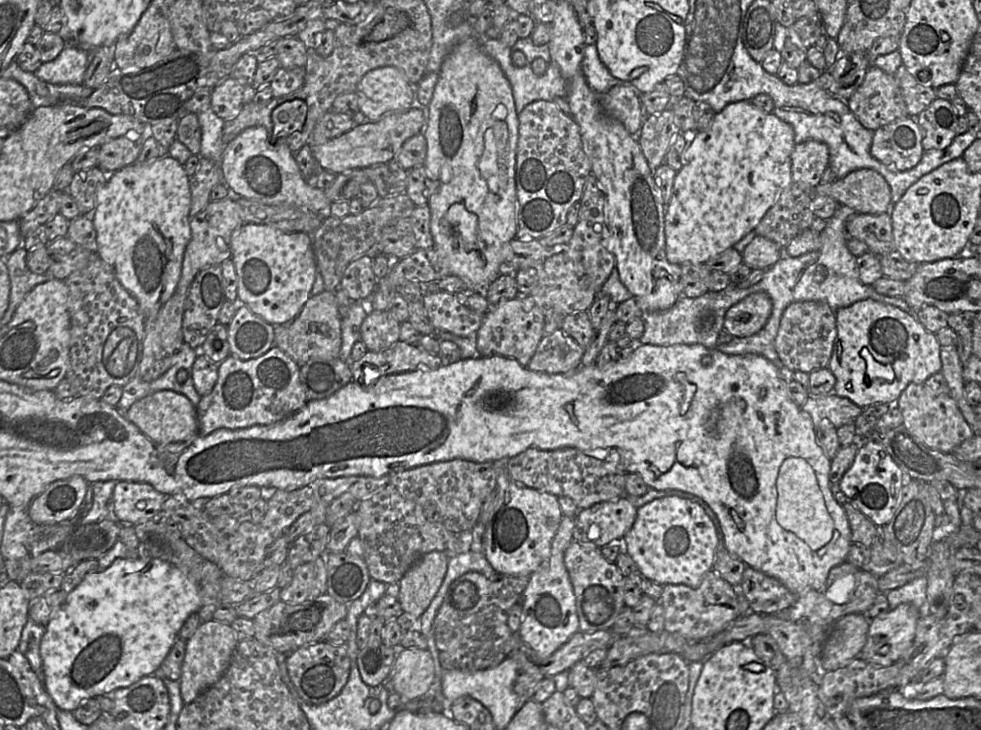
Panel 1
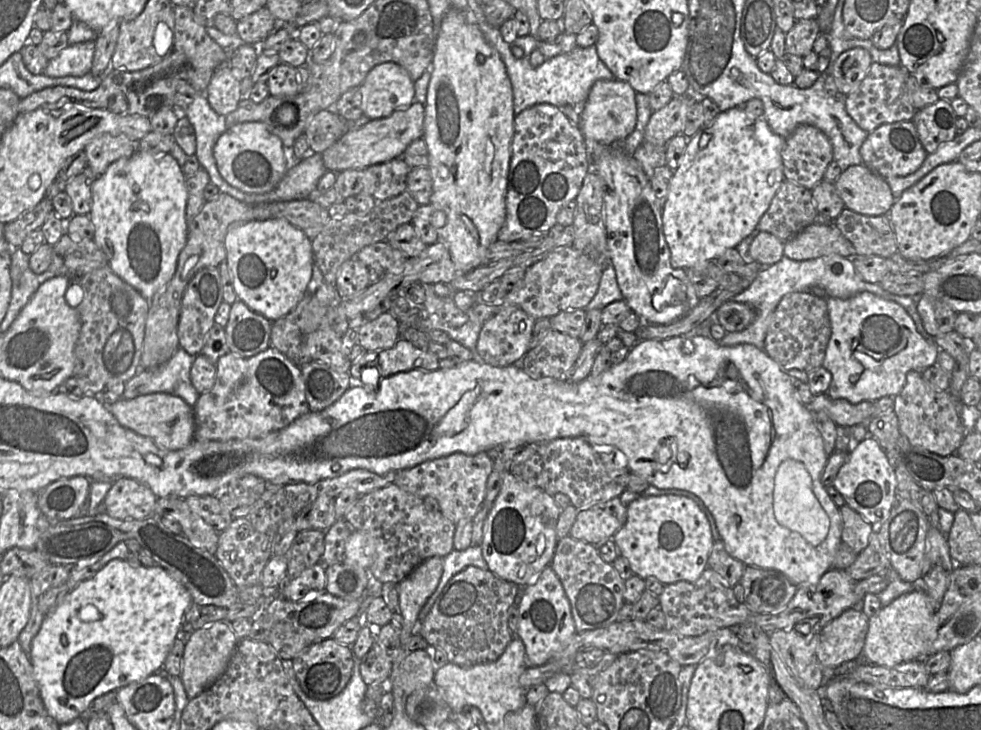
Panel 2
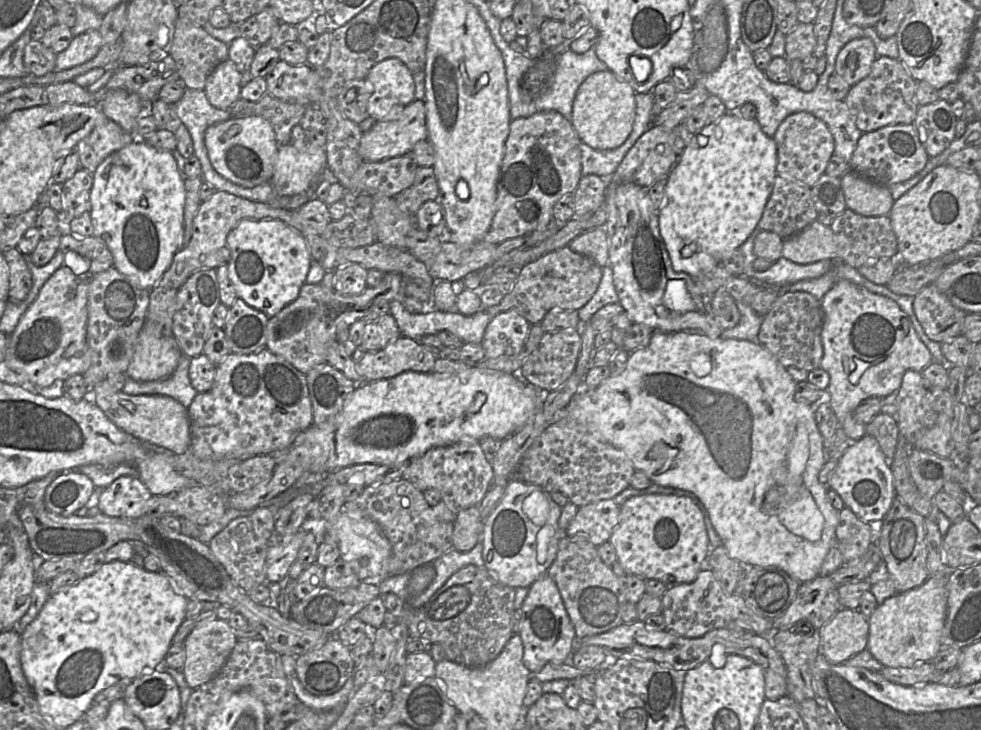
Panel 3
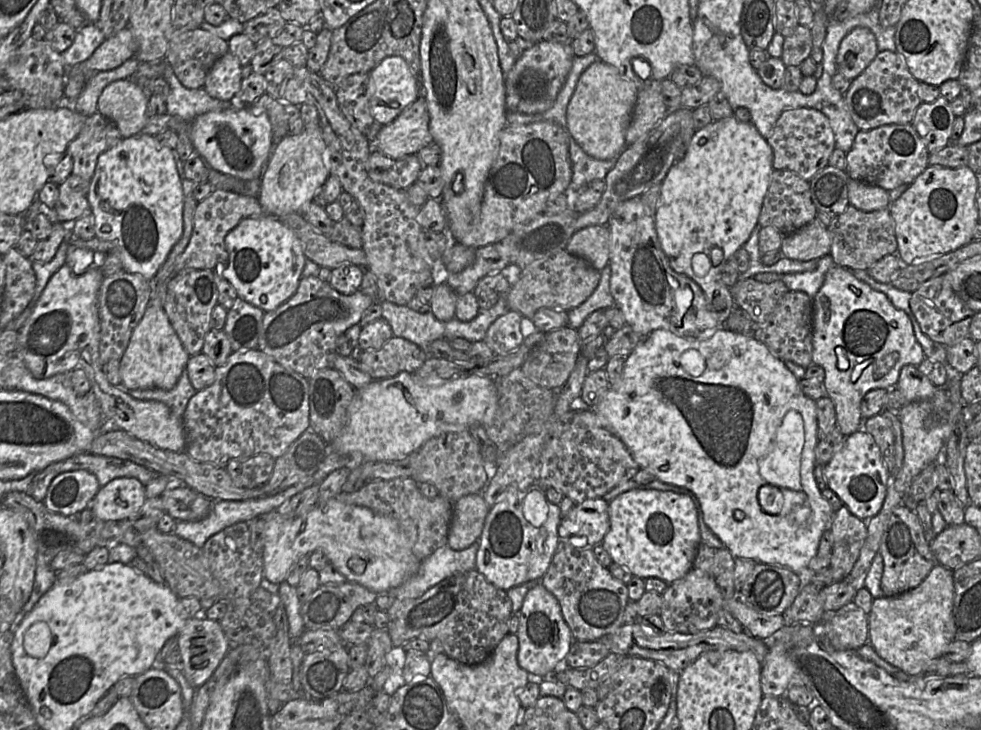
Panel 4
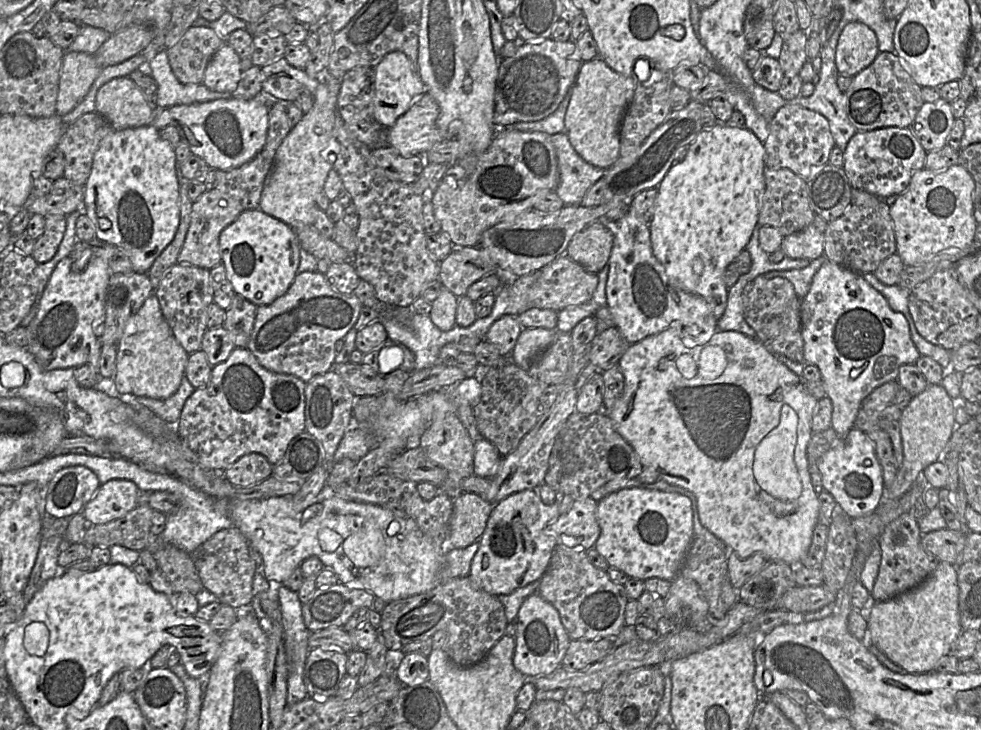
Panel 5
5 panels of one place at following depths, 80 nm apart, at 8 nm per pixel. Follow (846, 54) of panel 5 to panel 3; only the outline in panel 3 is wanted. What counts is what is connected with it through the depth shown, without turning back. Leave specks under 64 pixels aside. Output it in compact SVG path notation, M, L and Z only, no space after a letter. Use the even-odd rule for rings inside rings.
M869 37L855 38L844 45L836 58L835 73L853 86L871 71L877 59L874 42Z

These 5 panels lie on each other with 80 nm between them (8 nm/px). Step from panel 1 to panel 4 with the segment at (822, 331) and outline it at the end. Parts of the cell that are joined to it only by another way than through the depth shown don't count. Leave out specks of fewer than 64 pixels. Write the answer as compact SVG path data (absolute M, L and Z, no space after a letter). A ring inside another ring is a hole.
M788 291L780 300L775 311L769 319L758 327L754 327L753 336L764 343L767 348L783 361L791 361L804 368L812 365L812 352L813 352L813 303L812 298L805 292L801 291Z

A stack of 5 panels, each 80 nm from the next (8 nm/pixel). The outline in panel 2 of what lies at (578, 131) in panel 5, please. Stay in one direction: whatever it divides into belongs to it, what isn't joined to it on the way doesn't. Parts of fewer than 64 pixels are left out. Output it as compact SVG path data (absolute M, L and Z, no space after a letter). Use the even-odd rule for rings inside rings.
M597 80L591 87L580 111L578 124L585 140L604 145L620 144L635 129L637 123L636 91L626 81Z

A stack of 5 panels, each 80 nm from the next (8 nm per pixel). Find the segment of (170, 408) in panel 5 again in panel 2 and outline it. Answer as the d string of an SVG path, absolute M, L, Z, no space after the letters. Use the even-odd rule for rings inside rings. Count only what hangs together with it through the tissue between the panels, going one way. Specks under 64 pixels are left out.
M179 347L167 363L157 368L140 370L125 382L122 398L133 399L141 395L162 392L178 396L194 407L200 394L190 379L193 360L194 356Z

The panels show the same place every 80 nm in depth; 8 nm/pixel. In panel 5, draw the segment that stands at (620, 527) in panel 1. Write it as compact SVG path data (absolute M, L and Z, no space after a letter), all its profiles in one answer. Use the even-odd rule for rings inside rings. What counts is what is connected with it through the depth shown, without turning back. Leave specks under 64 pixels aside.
M591 497L576 500L567 513L560 514L551 524L557 544L572 550L593 548L600 535L597 504Z

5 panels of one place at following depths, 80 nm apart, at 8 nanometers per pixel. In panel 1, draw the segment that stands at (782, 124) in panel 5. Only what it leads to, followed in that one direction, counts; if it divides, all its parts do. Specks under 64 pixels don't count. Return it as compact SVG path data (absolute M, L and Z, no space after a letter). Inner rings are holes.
M817 140L796 144L791 153L791 176L795 184L804 189L813 189L829 166L828 146Z

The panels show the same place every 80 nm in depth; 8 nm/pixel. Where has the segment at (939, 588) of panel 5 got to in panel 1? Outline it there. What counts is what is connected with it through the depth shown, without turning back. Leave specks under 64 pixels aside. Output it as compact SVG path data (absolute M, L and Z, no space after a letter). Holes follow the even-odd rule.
M901 603L871 619L859 658L879 666L893 665L912 645L919 617L914 605Z

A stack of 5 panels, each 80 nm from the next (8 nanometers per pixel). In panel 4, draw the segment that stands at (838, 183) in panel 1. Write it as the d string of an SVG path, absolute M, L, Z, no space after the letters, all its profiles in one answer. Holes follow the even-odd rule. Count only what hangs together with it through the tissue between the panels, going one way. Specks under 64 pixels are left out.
M849 179L847 188L849 204L859 210L873 212L891 204L889 192L881 187Z

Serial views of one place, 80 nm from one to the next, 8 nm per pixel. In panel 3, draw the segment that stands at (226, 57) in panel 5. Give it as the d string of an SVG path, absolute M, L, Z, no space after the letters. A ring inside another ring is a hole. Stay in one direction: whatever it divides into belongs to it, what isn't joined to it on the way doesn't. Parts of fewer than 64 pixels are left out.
M233 61L219 63L206 79L204 91L208 101L221 110L230 109L240 98L242 73Z

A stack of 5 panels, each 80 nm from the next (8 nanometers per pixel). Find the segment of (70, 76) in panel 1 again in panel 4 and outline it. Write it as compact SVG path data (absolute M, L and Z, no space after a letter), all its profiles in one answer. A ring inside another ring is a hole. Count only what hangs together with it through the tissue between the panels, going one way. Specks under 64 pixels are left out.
M87 23L78 29L72 45L61 53L65 67L73 67L86 61L106 38L96 24Z

